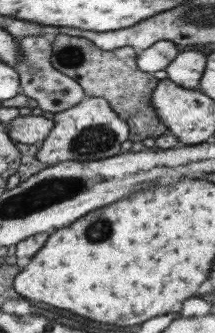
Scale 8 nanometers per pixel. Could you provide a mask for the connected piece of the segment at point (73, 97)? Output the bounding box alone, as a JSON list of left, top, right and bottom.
[16,36,85,113]

